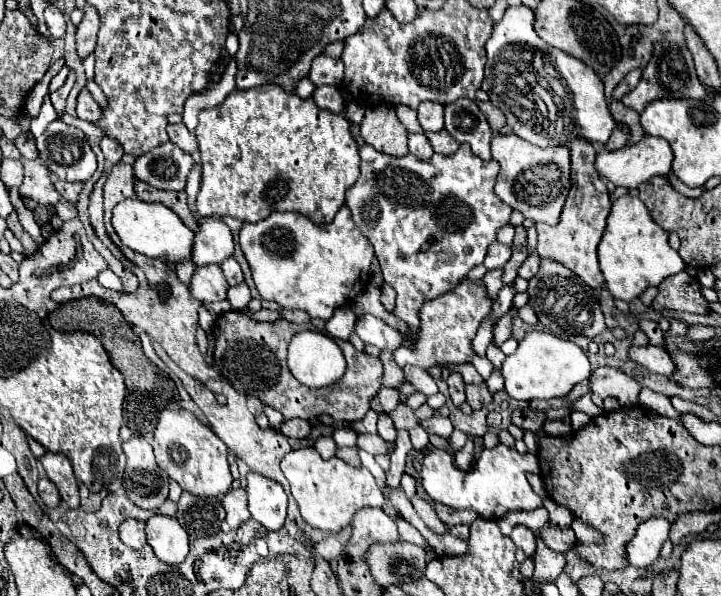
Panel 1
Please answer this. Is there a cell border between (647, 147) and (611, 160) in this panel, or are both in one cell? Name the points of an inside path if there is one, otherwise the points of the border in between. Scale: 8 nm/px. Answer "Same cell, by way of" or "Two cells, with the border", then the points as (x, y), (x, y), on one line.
Same cell, by way of (629, 154)

